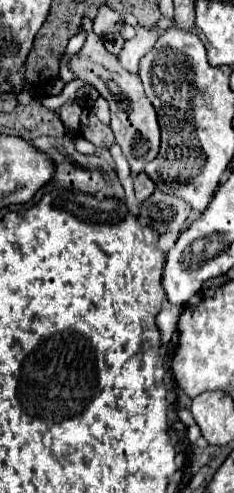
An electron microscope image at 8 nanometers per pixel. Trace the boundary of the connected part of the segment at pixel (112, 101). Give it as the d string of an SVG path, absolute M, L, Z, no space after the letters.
M83 19L81 28L87 32L87 39L81 52L69 60L69 66L77 78L93 84L97 88L97 92L109 102L111 128L115 132L115 140L121 146L121 150L131 166L131 174L139 174L145 168L145 164L149 164L157 156L157 150L159 150L157 114L153 110L153 104L149 102L149 98L143 92L139 76L121 68L117 58L105 50L103 40L93 32L91 20Z

